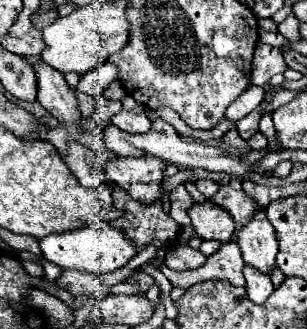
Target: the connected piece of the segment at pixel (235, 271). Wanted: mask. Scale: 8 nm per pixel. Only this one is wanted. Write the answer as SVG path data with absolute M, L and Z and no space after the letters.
M230 241L228 245L222 245L216 253L206 257L206 263L194 271L182 271L182 273L174 273L172 269L168 269L165 264L155 261L150 261L148 264L160 269L170 283L176 287L190 287L194 283L200 281L228 281L232 285L244 285L244 275L242 275L242 257L240 257L240 249L234 241Z

